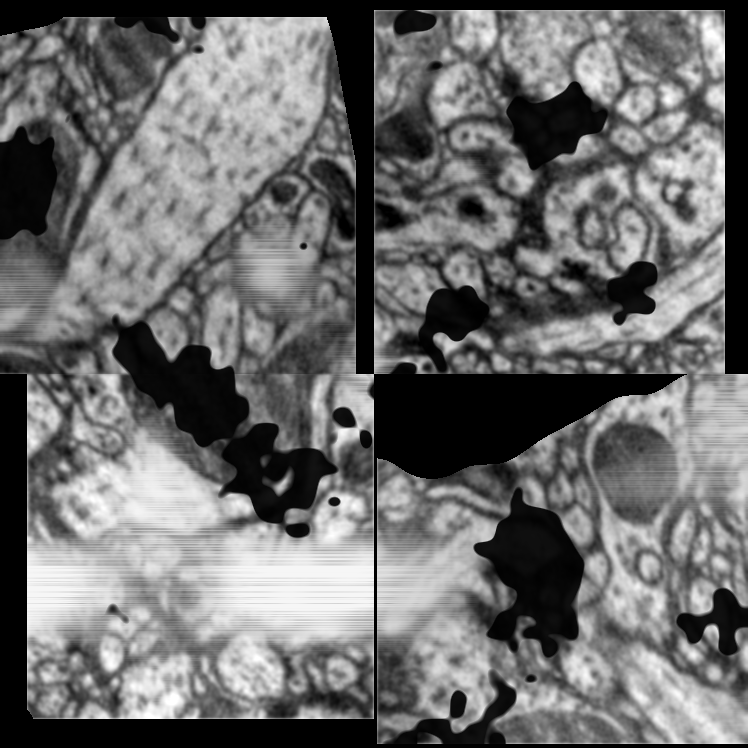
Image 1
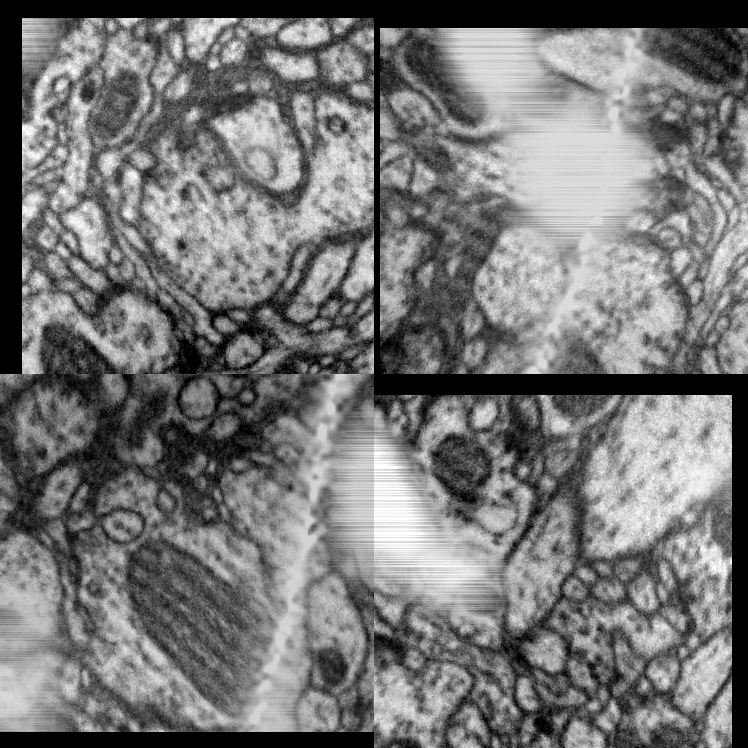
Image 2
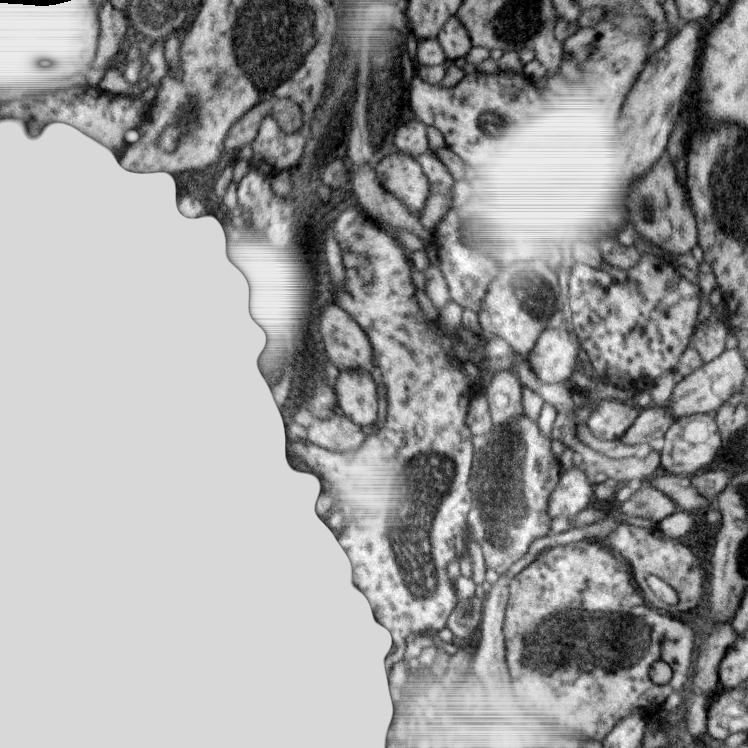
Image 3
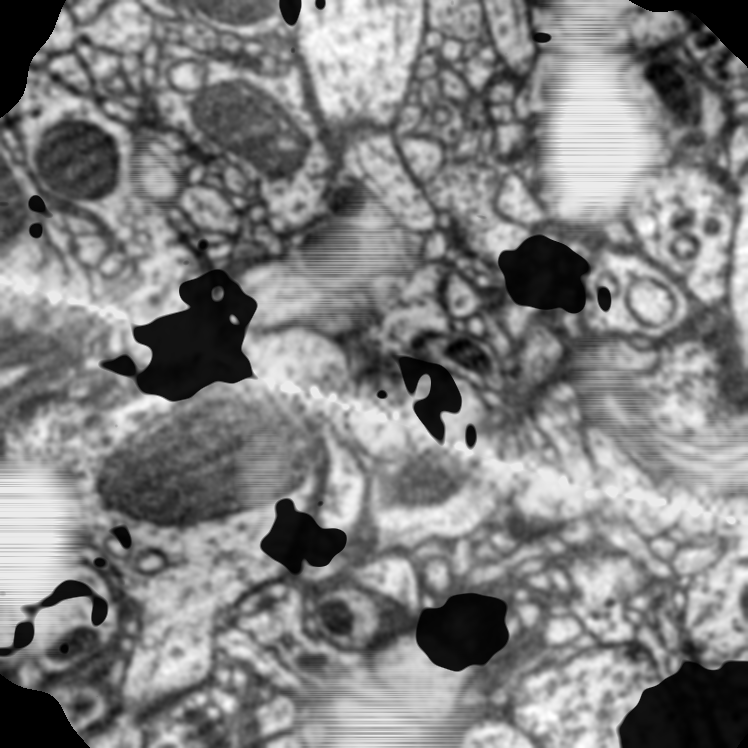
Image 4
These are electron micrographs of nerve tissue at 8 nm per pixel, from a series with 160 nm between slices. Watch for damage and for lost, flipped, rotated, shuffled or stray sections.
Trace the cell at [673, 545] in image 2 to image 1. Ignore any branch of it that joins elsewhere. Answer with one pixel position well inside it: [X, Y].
[272, 215]

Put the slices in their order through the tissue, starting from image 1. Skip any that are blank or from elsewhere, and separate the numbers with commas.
1, 4, 2, 3

